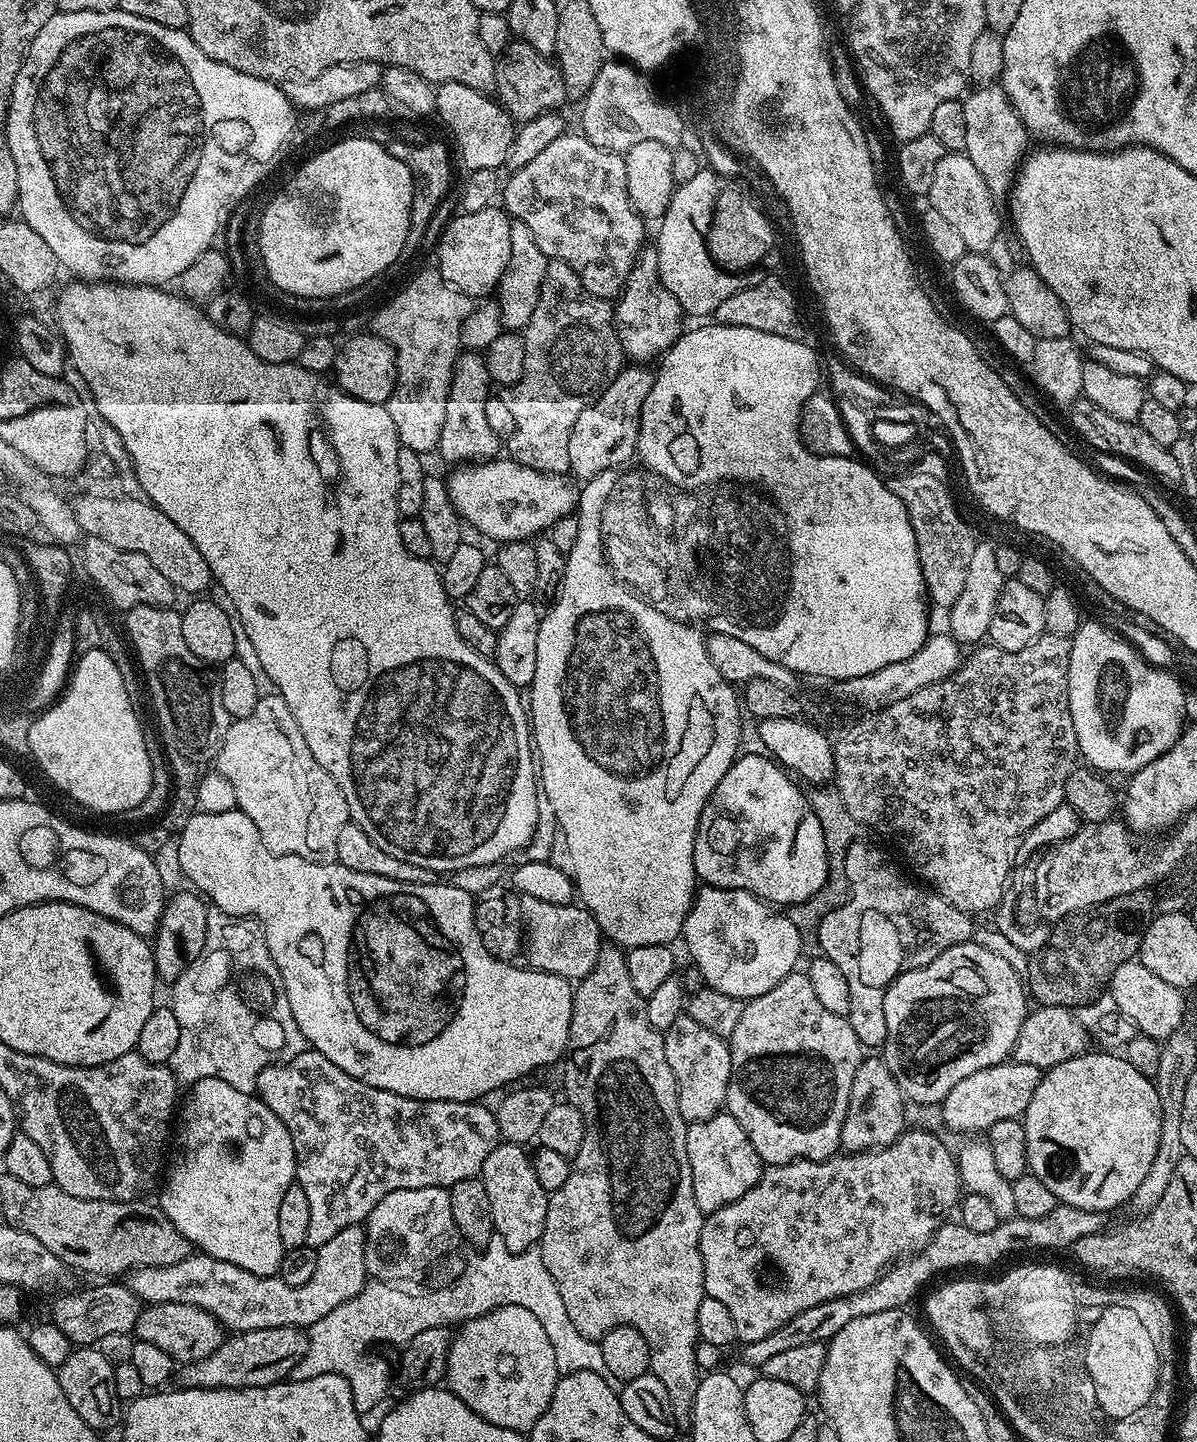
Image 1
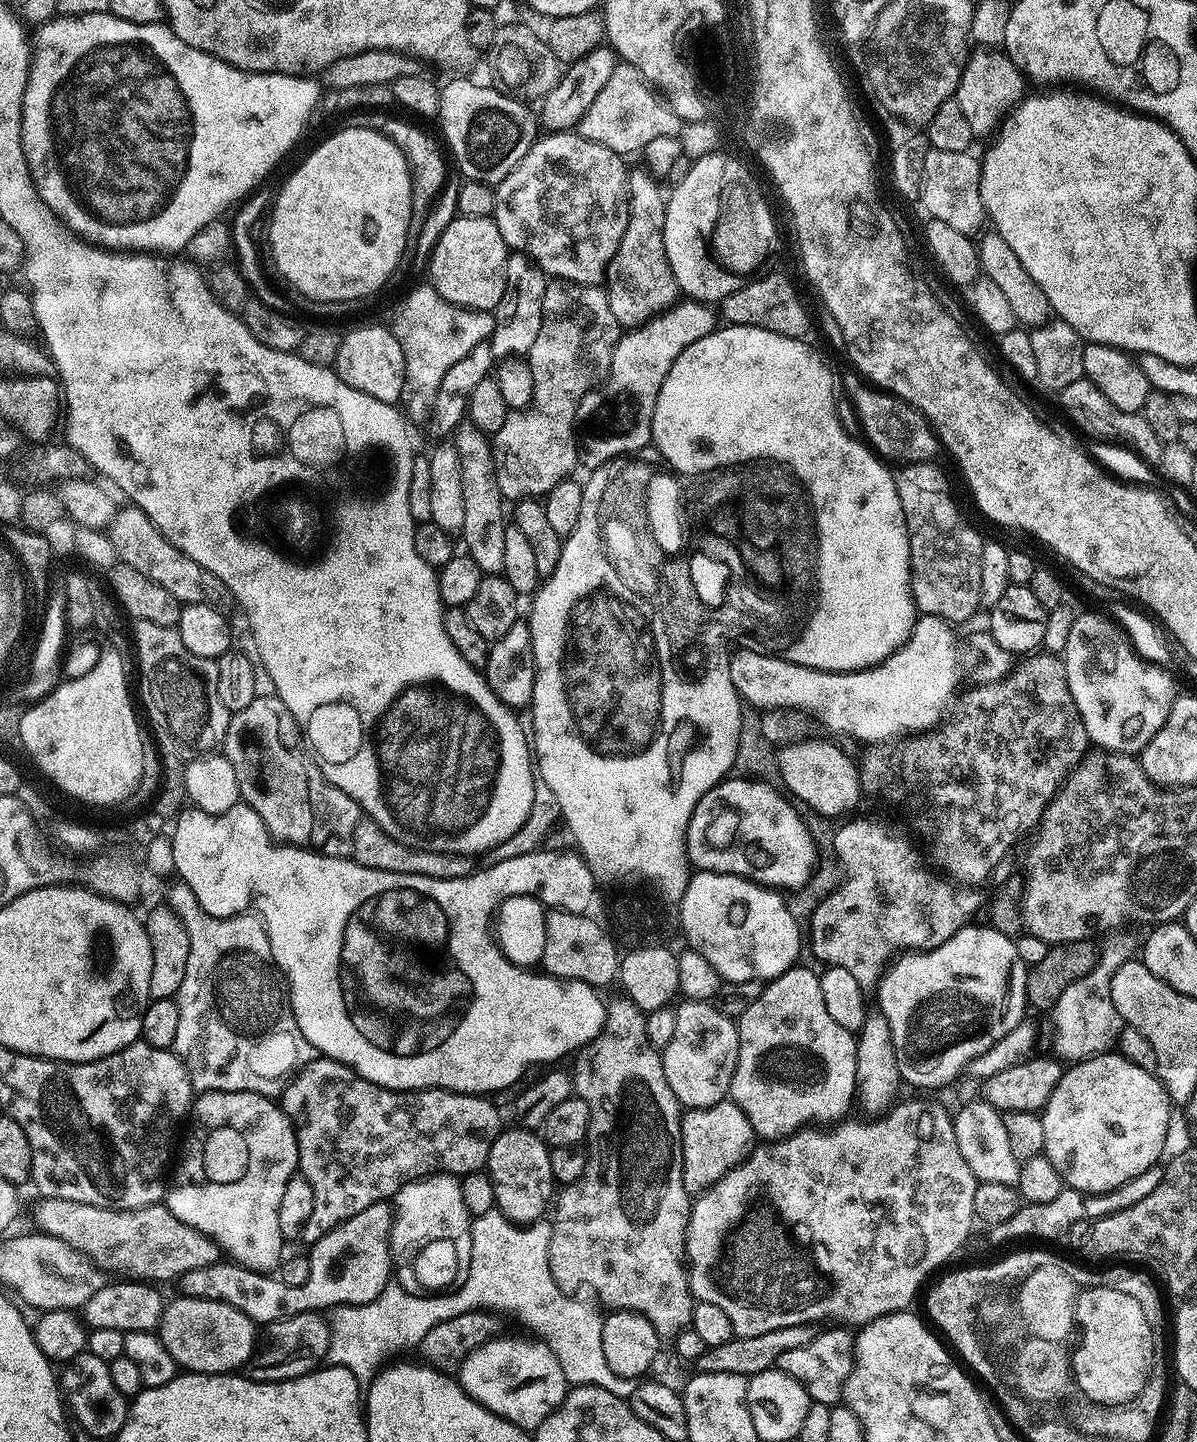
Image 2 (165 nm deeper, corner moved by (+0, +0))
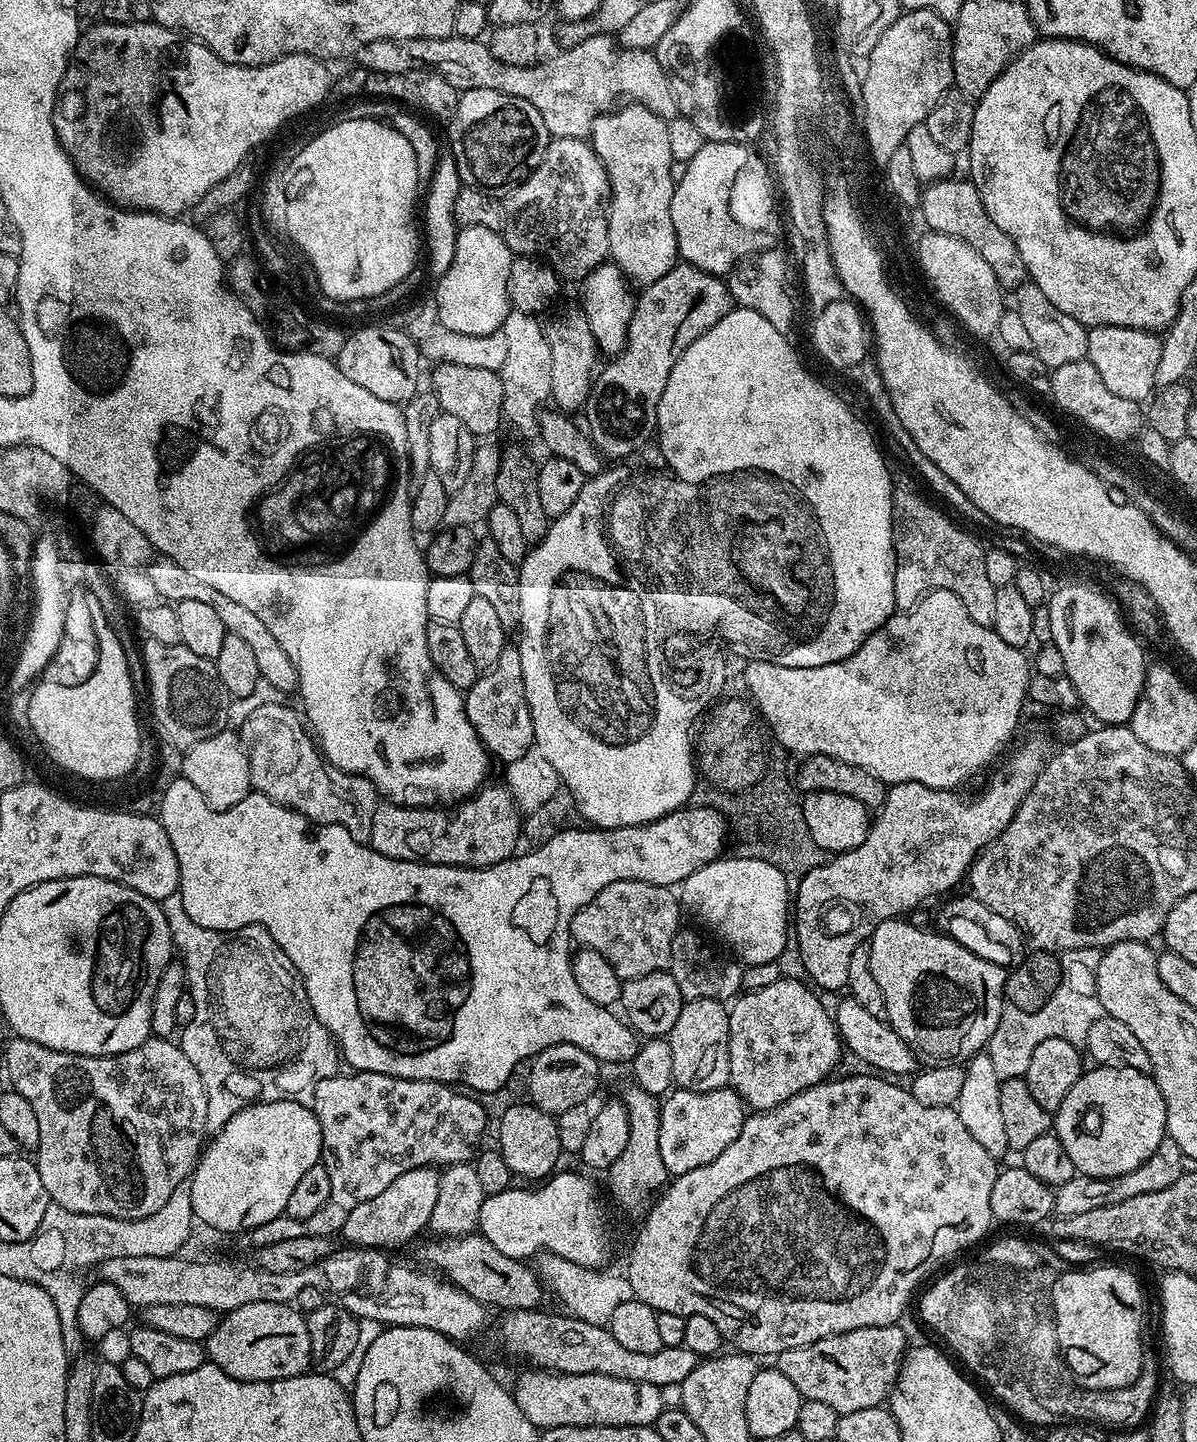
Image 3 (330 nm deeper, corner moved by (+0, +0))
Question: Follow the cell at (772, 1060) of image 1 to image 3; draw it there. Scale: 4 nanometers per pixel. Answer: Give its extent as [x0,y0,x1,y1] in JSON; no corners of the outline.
[728,979,842,1112]

